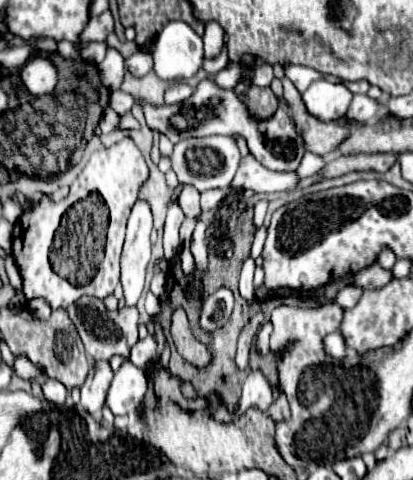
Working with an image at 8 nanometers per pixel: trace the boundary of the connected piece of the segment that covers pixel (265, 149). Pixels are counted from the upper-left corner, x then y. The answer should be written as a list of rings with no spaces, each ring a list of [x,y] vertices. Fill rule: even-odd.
[[[201,80],[191,98],[187,98],[181,104],[173,104],[173,106],[151,106],[149,102],[135,100],[131,95],[121,90],[111,92],[109,106],[118,115],[127,113],[134,104],[141,104],[147,124],[153,130],[167,134],[173,144],[183,140],[183,136],[185,138],[191,138],[191,136],[199,138],[199,136],[211,136],[211,134],[239,136],[239,138],[245,138],[249,152],[255,156],[255,160],[259,160],[265,168],[271,168],[271,170],[297,170],[305,152],[307,152],[305,140],[295,130],[295,124],[293,124],[289,110],[277,108],[275,116],[271,116],[267,120],[257,120],[251,114],[245,98],[241,100],[235,90],[219,88],[213,80]]]

